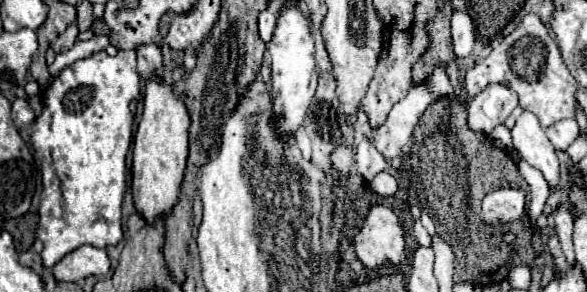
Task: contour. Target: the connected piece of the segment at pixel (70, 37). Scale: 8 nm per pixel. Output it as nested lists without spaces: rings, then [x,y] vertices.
[[[73,23],[73,25],[69,25],[57,39],[55,39],[55,43],[51,45],[53,49],[55,49],[55,53],[61,53],[61,51],[69,51],[73,45],[75,45],[75,41],[77,41],[77,35],[79,35],[79,29],[77,29],[77,25]]]

